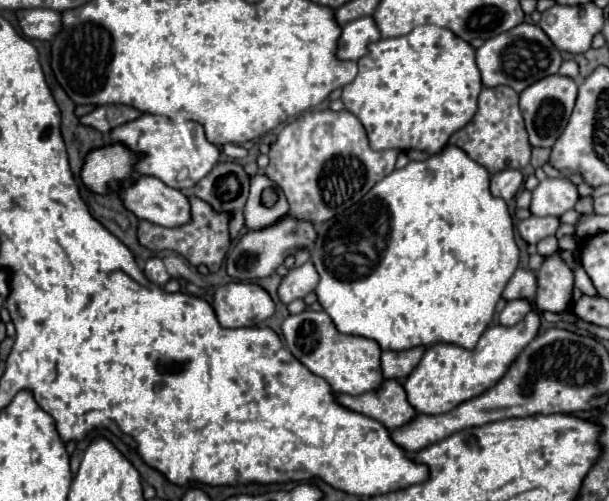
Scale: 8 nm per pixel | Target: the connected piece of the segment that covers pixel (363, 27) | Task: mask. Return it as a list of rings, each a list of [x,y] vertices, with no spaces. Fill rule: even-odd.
[[[370,16],[348,22],[338,38],[338,60],[360,60],[368,52],[368,44],[380,40],[380,30]]]

